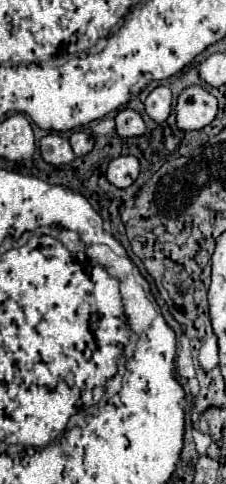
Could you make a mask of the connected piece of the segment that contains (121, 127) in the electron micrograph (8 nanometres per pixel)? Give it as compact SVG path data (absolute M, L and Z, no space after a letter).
M121 109L115 117L115 131L121 135L121 137L139 137L145 133L145 123L143 123L143 117L133 111L133 109Z

